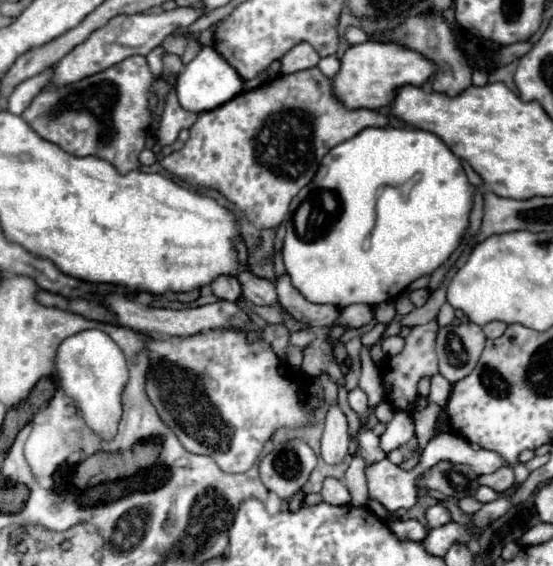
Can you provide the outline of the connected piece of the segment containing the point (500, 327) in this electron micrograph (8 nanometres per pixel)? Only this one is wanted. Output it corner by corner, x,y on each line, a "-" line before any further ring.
493,321
493,323
487,323
487,325
483,327
483,331
485,331
485,335
487,335
489,339
501,337
501,335
505,333
505,329
507,329
507,325
501,323
501,321

